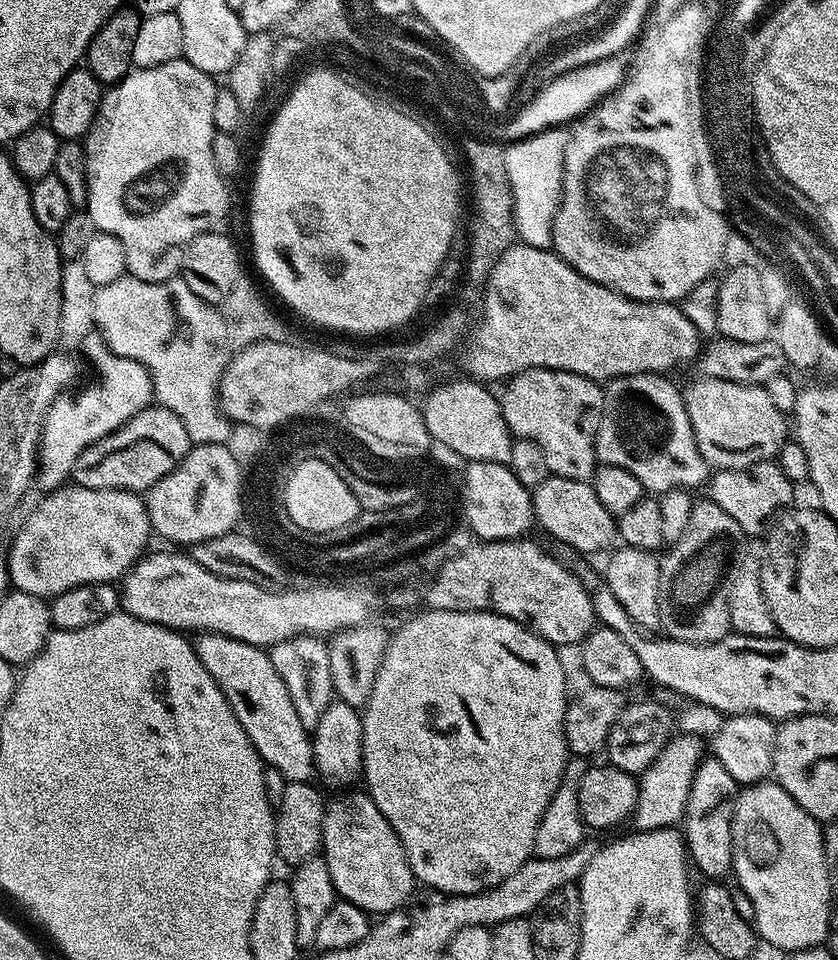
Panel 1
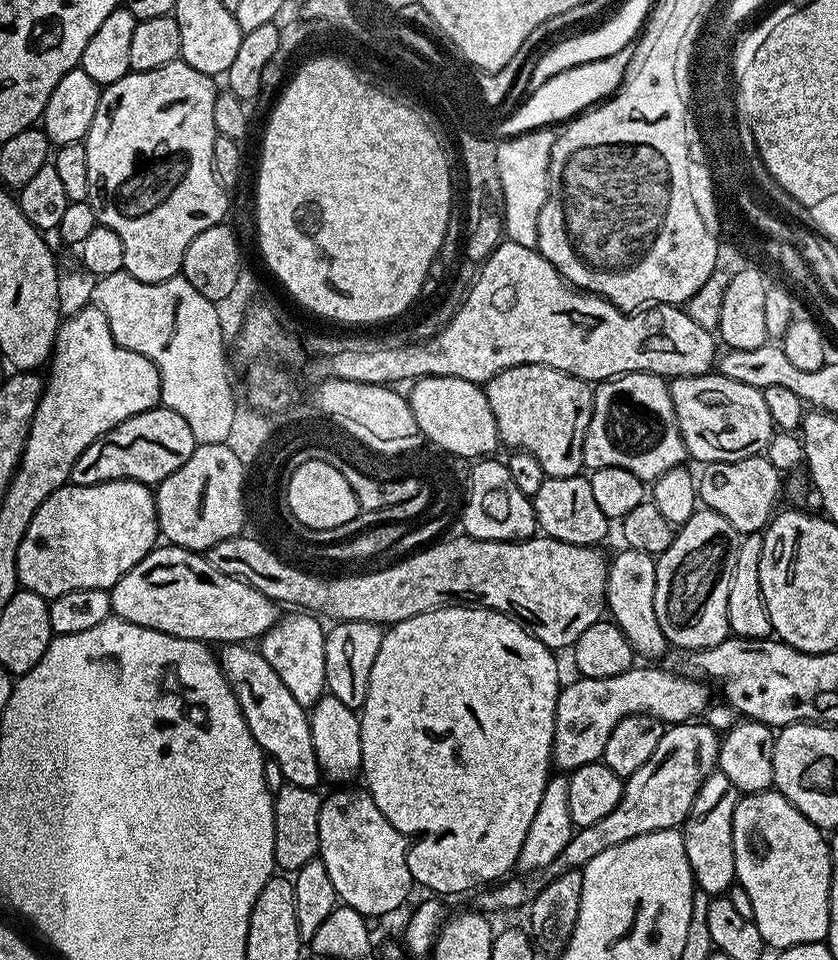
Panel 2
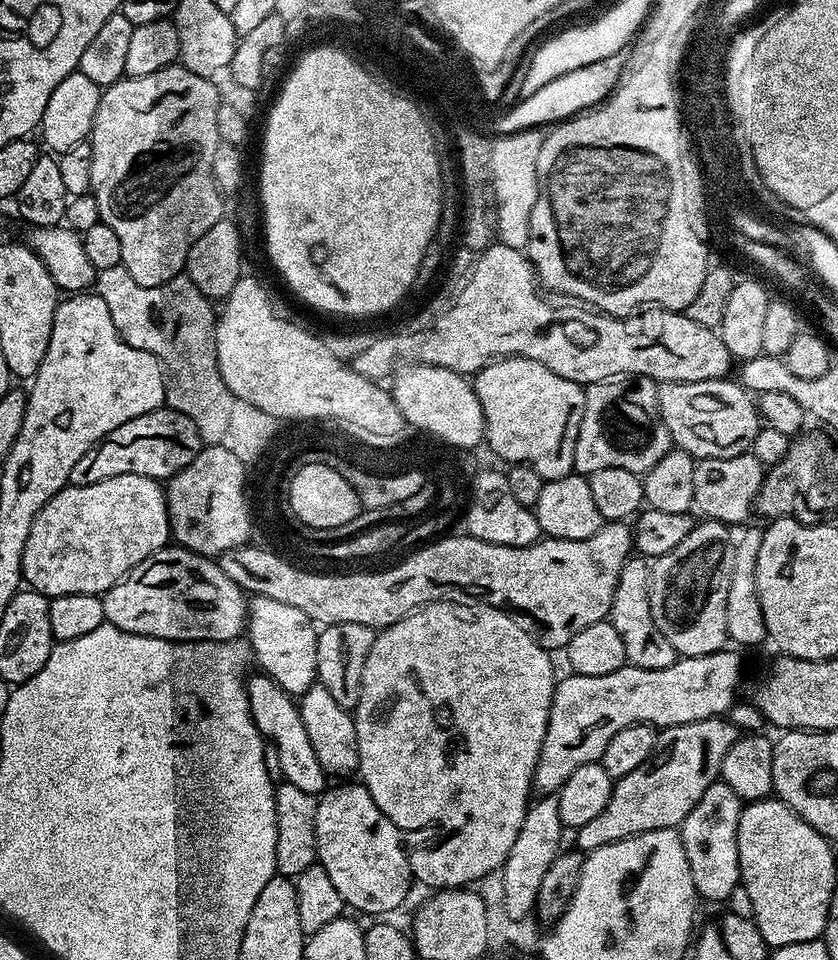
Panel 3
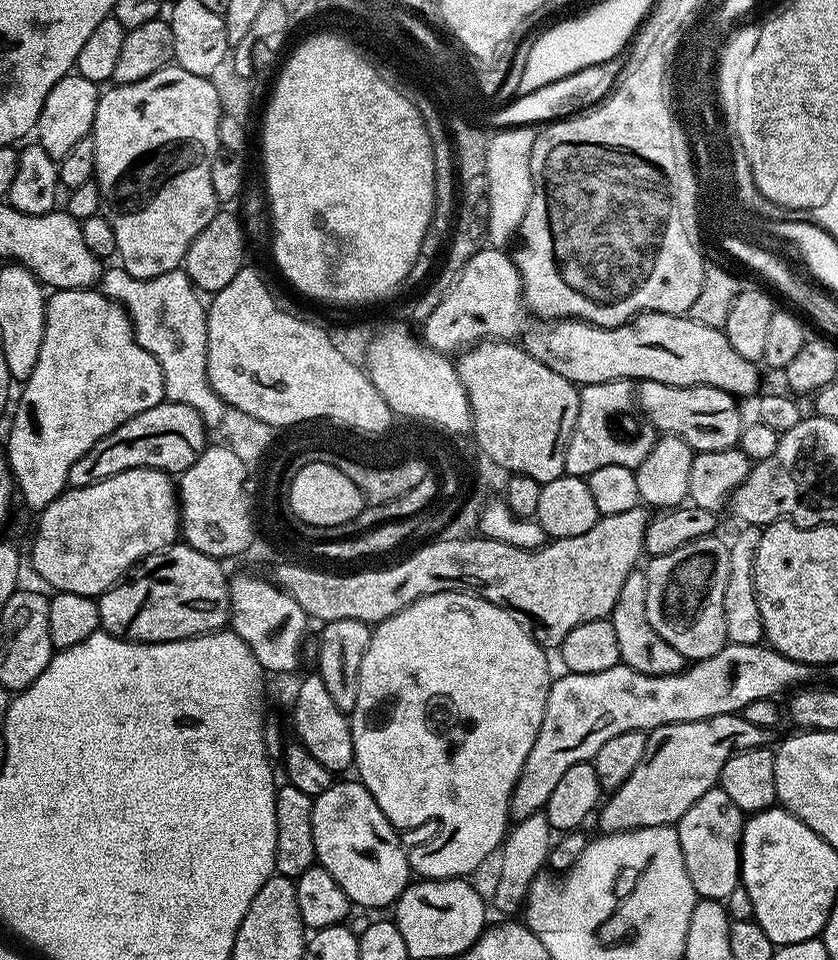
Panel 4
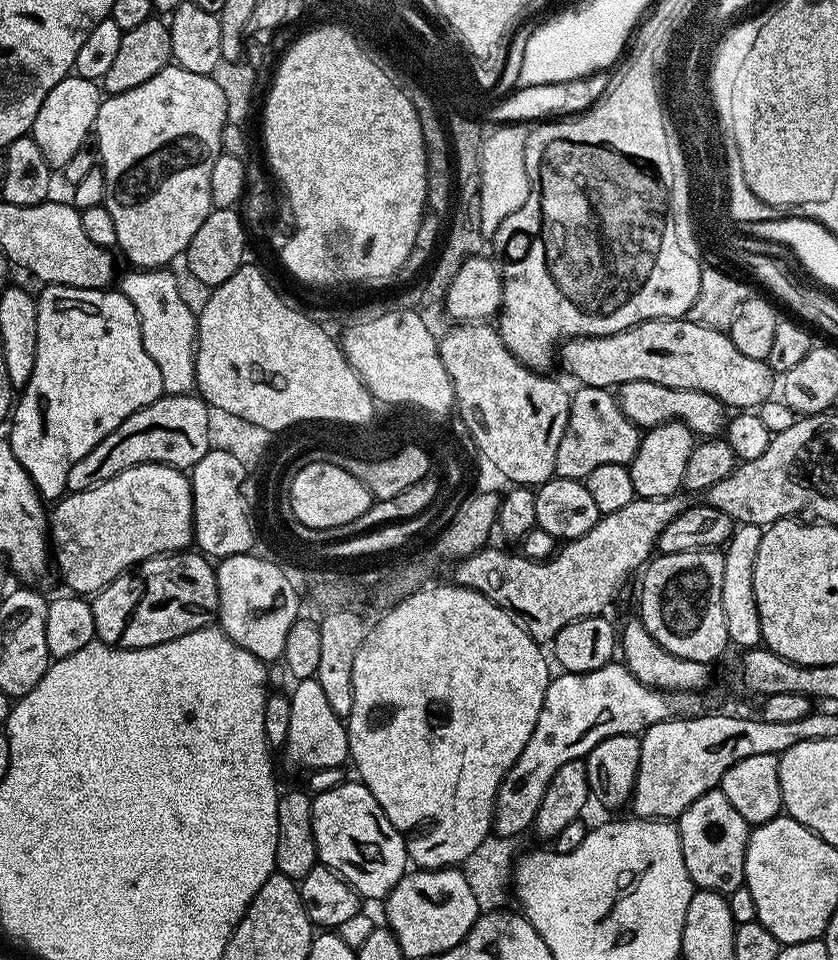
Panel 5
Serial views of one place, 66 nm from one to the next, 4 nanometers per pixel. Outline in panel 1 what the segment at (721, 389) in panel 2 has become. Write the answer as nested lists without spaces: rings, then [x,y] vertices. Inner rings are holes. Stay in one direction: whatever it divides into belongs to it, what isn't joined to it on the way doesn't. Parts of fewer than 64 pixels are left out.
[[[696,378],[689,388],[683,389],[683,393],[686,414],[690,414],[690,426],[694,430],[694,442],[702,458],[713,469],[749,468],[763,460],[775,461],[780,448],[789,439],[789,421],[785,413],[774,406],[767,387]]]

